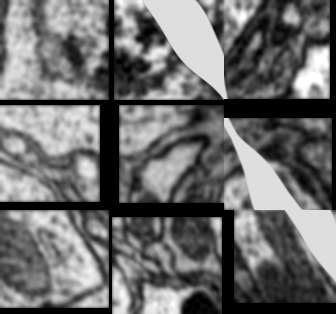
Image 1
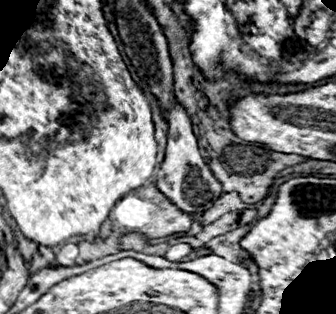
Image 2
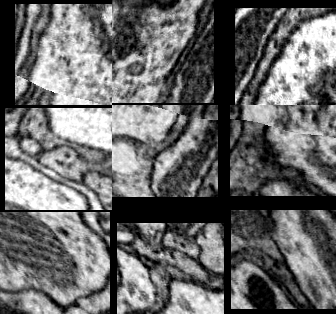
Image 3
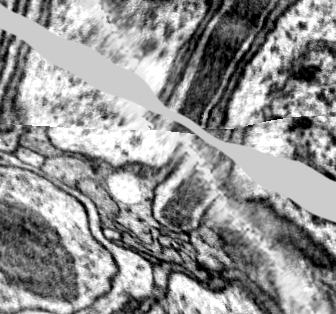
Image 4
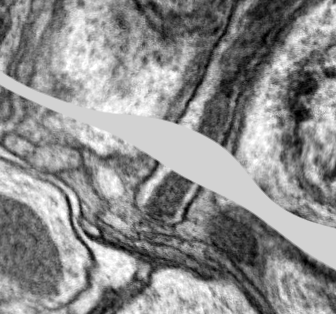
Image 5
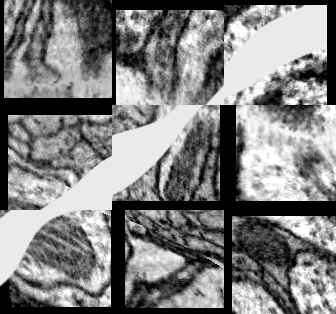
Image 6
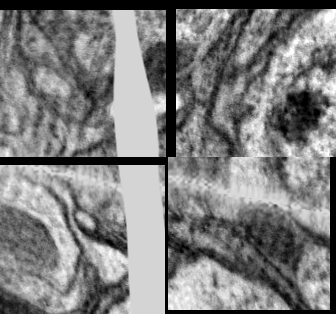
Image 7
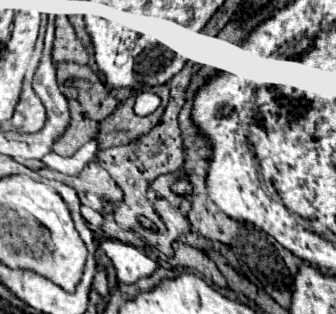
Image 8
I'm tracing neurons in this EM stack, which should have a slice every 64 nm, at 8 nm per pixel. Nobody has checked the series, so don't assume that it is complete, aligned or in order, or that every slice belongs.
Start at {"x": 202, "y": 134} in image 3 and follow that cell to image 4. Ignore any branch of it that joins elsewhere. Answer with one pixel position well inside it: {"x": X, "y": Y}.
{"x": 180, "y": 202}

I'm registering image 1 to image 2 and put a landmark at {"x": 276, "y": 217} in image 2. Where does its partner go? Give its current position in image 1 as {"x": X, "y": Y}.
{"x": 179, "y": 296}

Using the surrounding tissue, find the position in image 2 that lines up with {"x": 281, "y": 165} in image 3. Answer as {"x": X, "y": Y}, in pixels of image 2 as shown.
{"x": 239, "y": 100}

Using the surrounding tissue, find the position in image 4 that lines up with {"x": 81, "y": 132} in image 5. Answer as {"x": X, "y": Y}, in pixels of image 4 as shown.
{"x": 96, "y": 144}

